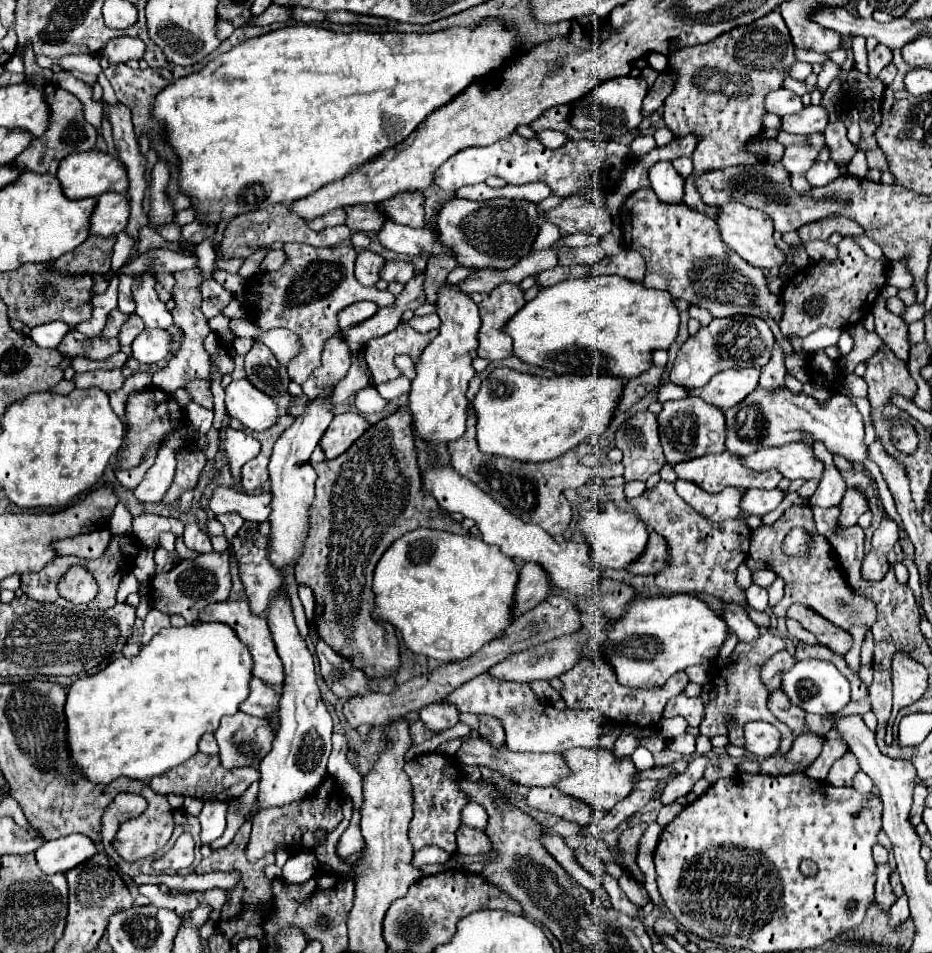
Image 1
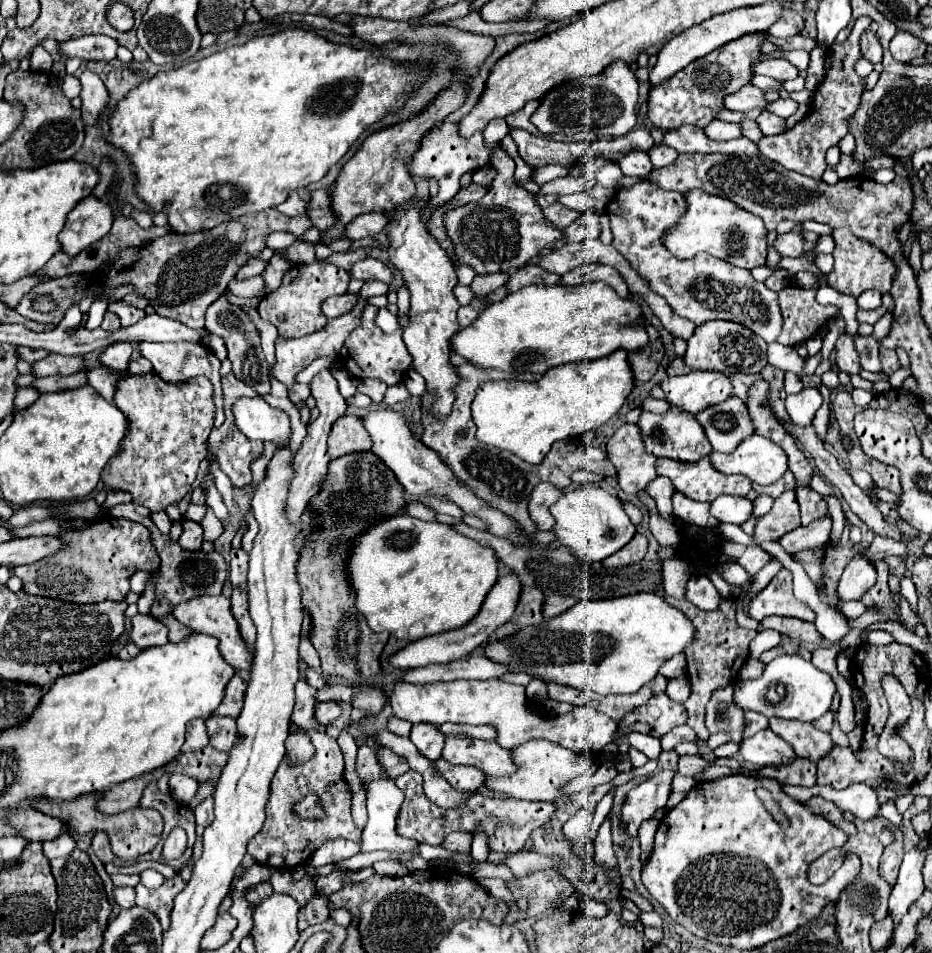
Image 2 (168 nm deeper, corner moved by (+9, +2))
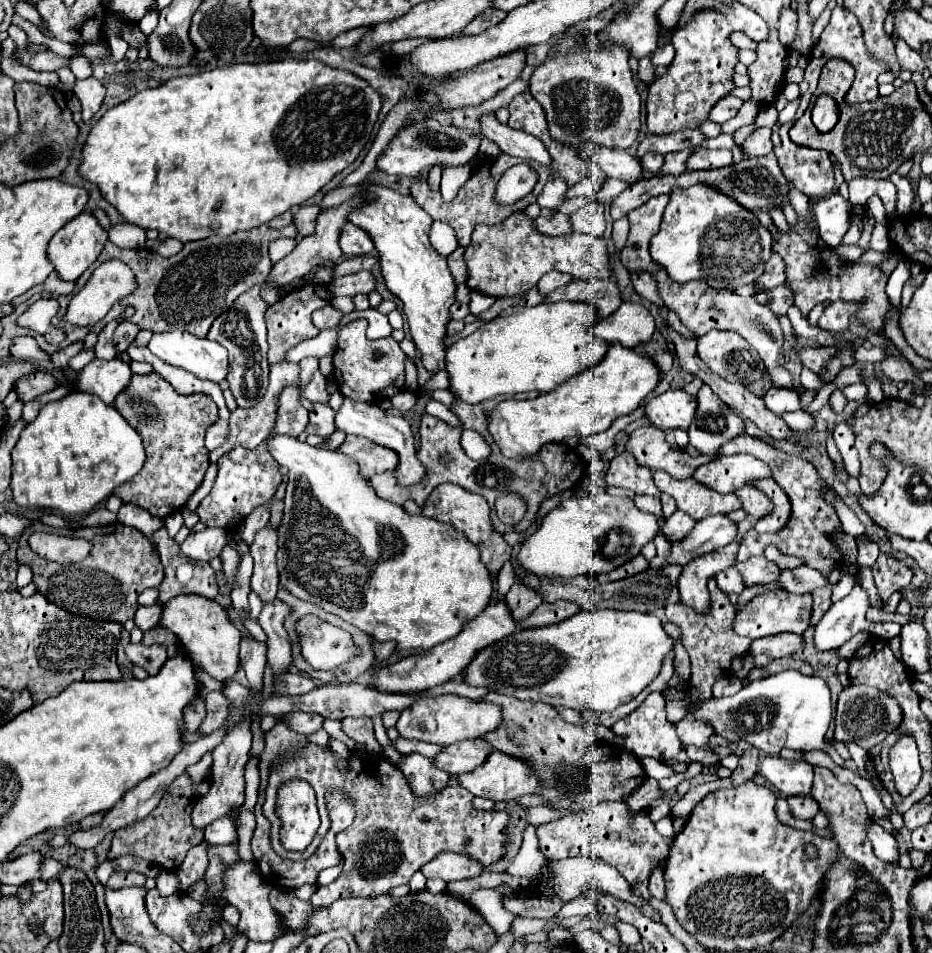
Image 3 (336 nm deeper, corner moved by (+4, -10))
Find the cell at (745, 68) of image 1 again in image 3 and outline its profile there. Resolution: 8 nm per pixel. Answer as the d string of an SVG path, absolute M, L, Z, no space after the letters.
M698 12L698 16L694 16L694 20L686 24L686 28L676 30L676 34L672 36L672 44L676 48L676 56L672 64L648 88L650 94L646 100L646 126L652 134L672 134L688 128L700 128L702 122L708 120L714 104L736 88L732 76L734 76L734 66L738 64L738 48L722 34L722 12L710 12L710 14Z

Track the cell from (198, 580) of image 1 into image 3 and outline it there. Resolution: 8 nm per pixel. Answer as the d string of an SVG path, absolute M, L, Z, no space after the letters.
M166 528L156 530L148 538L156 546L166 574L158 588L160 604L166 604L170 598L180 594L200 594L210 600L216 598L218 580L208 562L194 562L188 556L184 556L180 546L168 538Z

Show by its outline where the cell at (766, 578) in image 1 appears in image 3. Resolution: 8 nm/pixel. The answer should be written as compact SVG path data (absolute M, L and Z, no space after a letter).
M728 568L724 572L718 572L716 574L716 582L726 594L736 594L738 596L744 590L742 576L740 576L740 572L736 568Z

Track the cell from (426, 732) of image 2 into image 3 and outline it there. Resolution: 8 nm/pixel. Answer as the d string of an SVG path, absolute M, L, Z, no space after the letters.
M422 754L404 756L400 770L406 776L408 784L414 788L414 792L418 792L418 796L440 792L442 788L446 788L448 778L450 778L446 772L440 772L434 766L432 758L426 758Z

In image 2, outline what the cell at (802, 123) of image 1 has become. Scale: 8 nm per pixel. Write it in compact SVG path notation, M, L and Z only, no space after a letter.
M763 110L757 118L757 124L759 124L759 130L763 132L763 136L771 136L771 134L779 134L783 128L785 128L785 120Z

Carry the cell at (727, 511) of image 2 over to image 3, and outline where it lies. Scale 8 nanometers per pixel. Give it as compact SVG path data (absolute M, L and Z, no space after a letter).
M726 514L708 516L700 522L696 522L690 536L686 536L680 544L672 544L670 564L684 566L694 556L718 550L720 546L732 542L736 538L736 534L738 534L738 526Z

